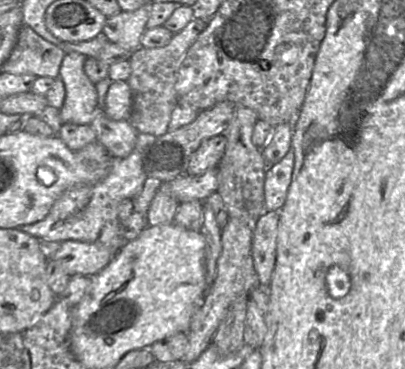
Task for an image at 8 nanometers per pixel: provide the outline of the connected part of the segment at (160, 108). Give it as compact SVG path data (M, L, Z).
M192 19L181 31L173 35L166 46L139 47L132 52L128 60L131 74L126 82L130 87L133 102L130 123L138 132L161 136L169 131L171 114L179 100L175 83L180 66L188 49L206 28L207 22L208 20Z

